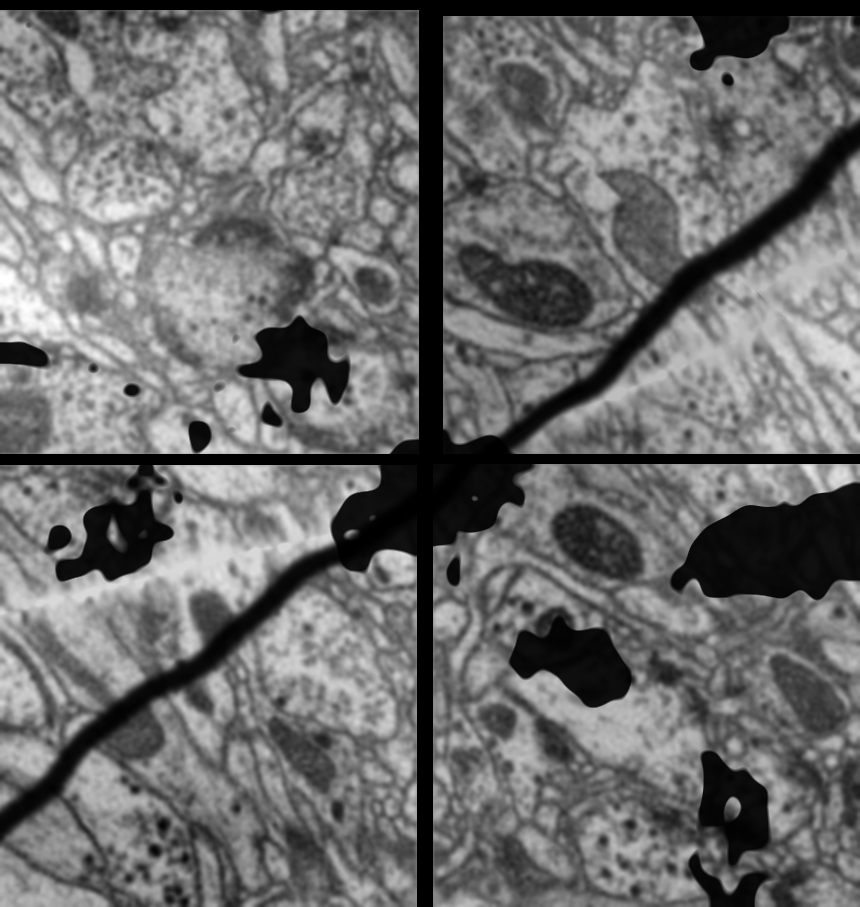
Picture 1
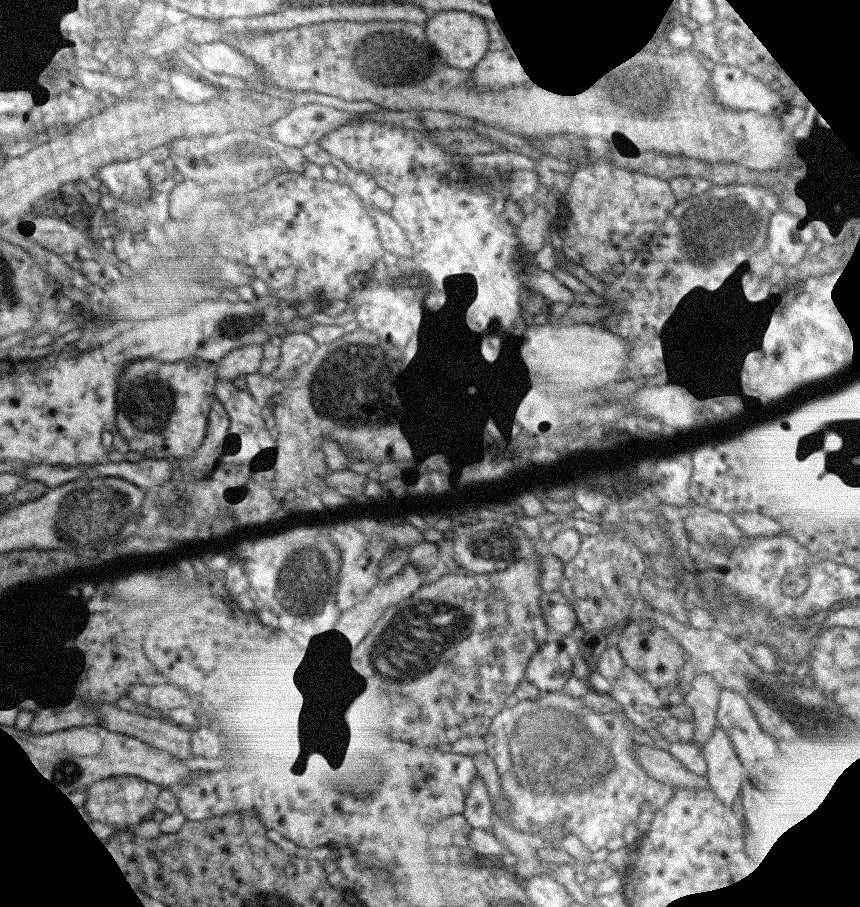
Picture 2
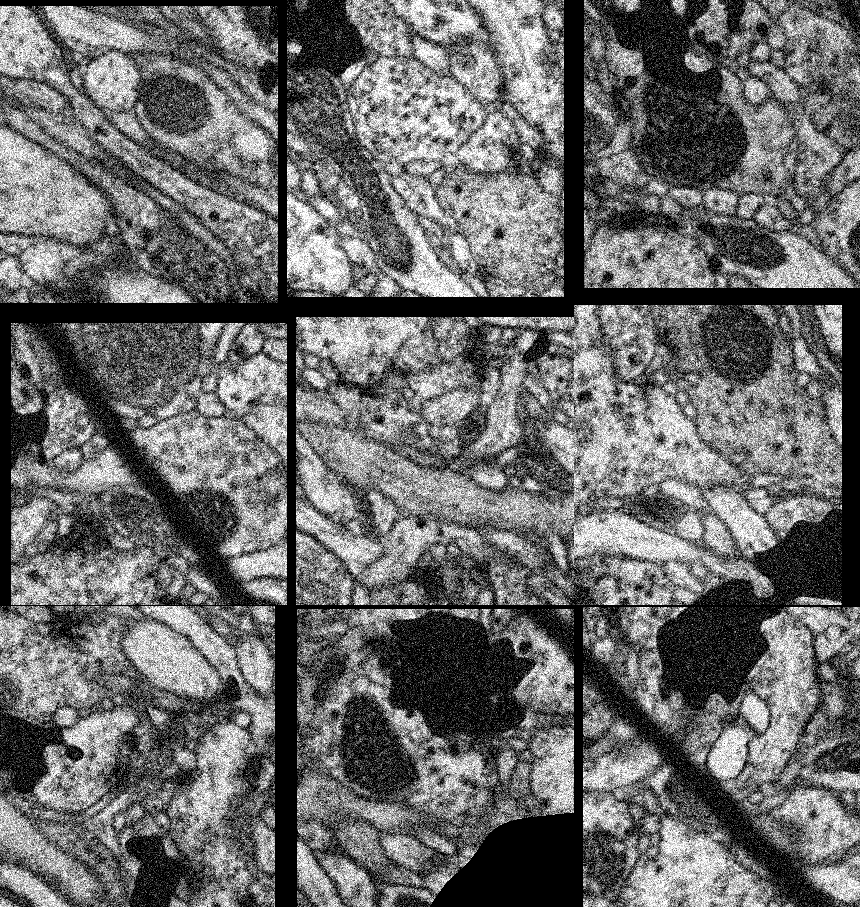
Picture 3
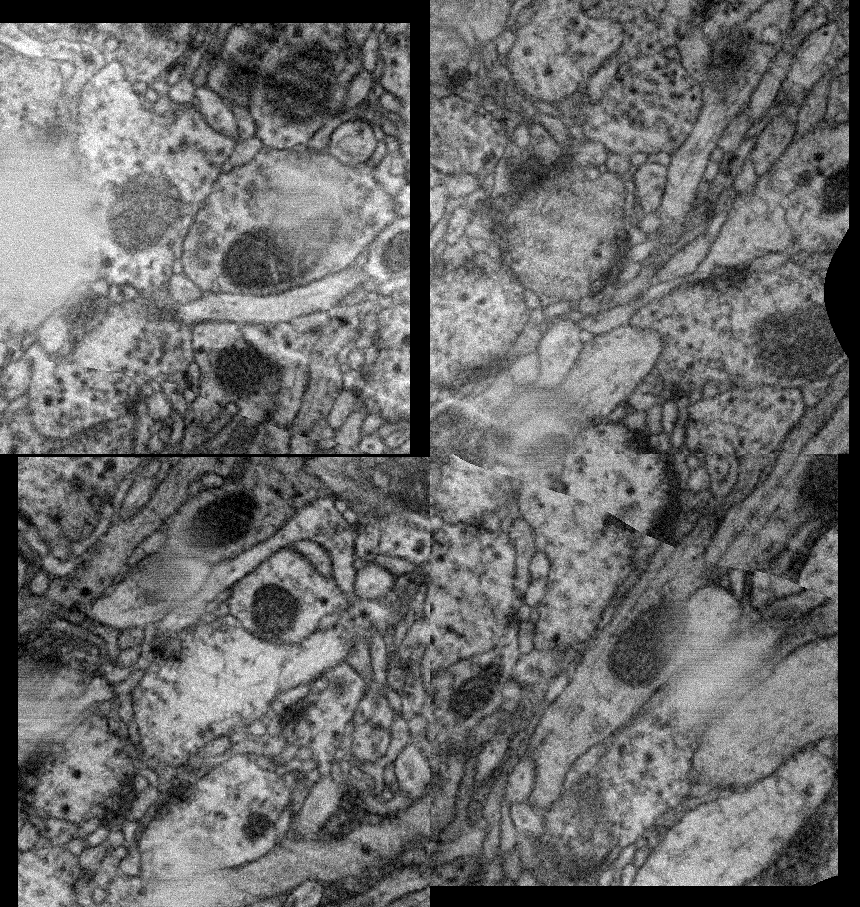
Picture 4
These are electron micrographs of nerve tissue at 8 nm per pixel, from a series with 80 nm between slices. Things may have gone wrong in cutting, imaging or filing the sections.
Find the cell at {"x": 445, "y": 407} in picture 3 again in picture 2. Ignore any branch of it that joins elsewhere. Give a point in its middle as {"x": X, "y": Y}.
{"x": 187, "y": 195}

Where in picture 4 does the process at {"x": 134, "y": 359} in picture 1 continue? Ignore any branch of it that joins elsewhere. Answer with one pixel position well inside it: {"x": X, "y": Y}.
{"x": 685, "y": 262}

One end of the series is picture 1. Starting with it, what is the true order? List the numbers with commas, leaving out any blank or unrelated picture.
1, 4, 2, 3

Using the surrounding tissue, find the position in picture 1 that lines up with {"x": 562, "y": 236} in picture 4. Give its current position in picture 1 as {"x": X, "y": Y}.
{"x": 219, "y": 303}

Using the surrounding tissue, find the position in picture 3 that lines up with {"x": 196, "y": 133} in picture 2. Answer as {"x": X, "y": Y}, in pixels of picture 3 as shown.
{"x": 401, "y": 460}

